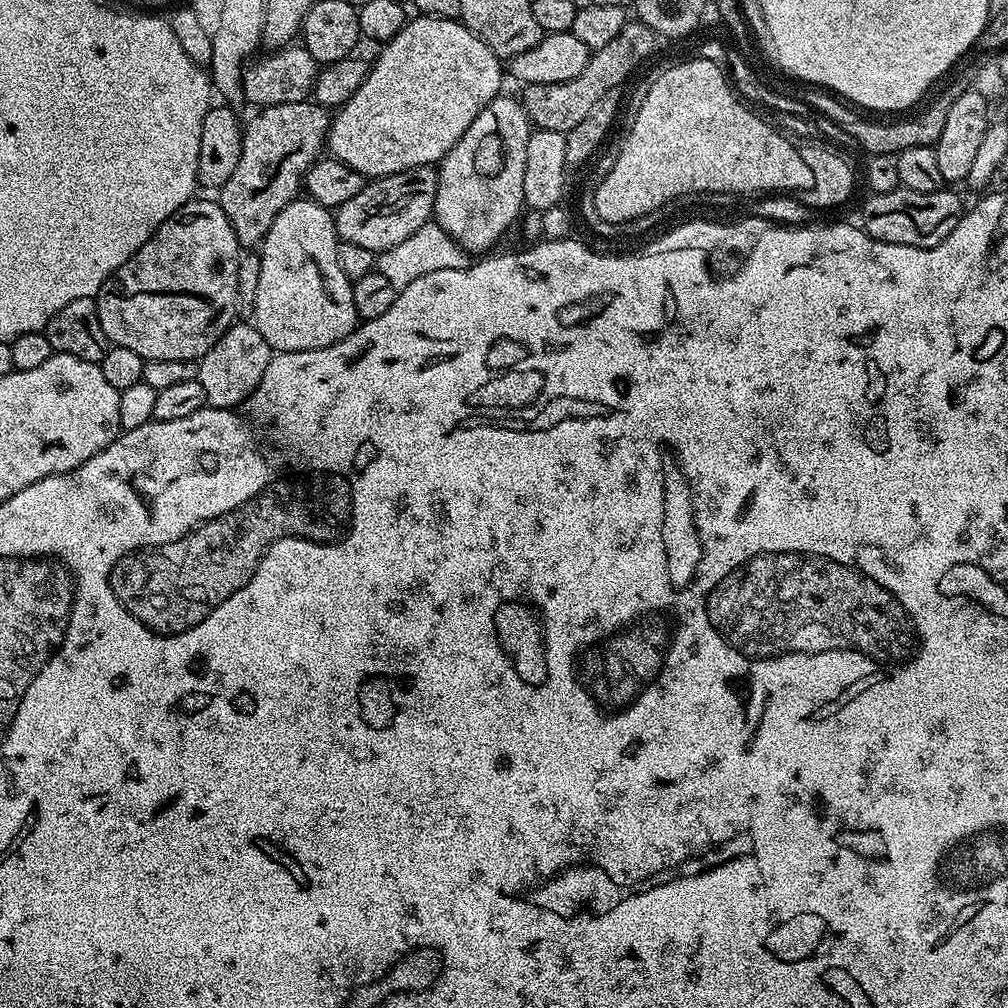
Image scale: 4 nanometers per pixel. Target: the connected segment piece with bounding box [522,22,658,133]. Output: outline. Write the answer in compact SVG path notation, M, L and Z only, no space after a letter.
M625 22L618 38L595 49L589 55L586 66L578 78L570 78L570 82L557 84L529 84L523 89L522 103L528 112L528 119L537 129L545 128L551 132L568 133L582 122L598 98L602 98L608 90L621 87L623 80L651 54L656 48L658 37L644 24Z

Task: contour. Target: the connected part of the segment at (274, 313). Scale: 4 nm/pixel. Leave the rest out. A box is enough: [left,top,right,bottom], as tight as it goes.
[252,198,358,353]

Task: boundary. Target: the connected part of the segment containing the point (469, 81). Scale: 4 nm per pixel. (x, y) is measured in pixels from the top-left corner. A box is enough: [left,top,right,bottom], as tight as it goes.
[326,15,502,178]

